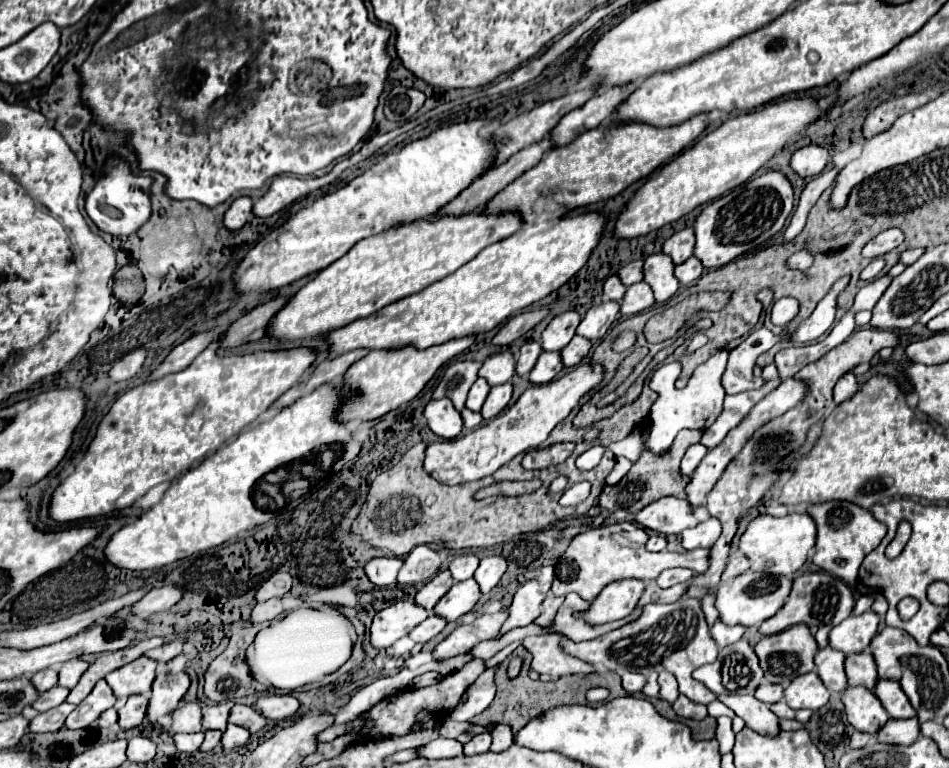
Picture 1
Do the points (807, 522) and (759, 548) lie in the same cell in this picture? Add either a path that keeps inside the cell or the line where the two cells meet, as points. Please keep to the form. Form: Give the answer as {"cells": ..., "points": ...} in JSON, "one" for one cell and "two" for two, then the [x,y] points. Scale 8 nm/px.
{"cells":"one","points":[[783,534]]}

